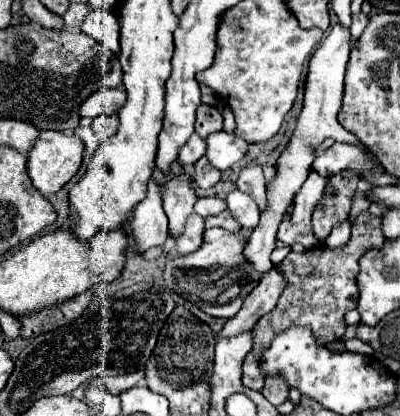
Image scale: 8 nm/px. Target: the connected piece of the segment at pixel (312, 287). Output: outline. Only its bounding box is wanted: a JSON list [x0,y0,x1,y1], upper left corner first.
[244,210,384,390]

